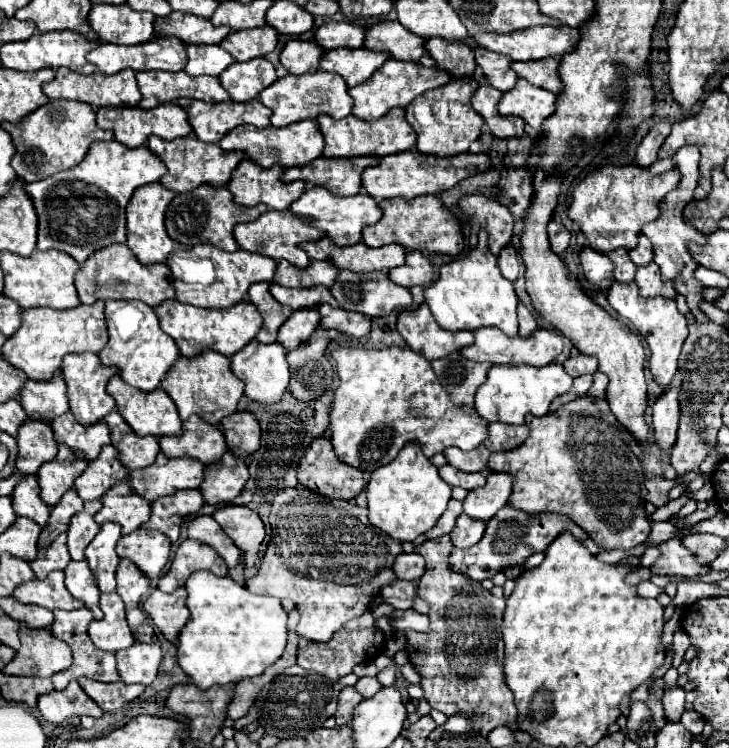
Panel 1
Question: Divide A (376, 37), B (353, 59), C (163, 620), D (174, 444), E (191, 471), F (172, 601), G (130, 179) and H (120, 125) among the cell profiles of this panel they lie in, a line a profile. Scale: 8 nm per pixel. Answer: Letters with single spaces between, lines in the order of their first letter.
A
B
C F
D
E
G
H

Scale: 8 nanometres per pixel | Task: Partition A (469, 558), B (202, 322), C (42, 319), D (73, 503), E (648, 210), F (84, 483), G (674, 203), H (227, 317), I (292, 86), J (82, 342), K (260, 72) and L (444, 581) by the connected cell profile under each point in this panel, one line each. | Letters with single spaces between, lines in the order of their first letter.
A
B H
C J
D
E
F
G
I
K
L

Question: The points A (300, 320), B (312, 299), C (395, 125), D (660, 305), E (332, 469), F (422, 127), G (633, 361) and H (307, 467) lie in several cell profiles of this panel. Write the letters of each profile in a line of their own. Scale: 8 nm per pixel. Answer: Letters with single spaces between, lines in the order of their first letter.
A
B
C
D
E H
F
G

